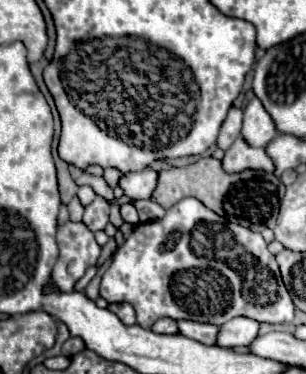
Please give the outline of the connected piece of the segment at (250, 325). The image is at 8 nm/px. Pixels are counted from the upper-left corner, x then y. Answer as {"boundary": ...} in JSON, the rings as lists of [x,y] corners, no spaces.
{"boundary":[[[234,317],[228,323],[224,323],[218,331],[216,345],[218,347],[242,347],[250,345],[258,335],[260,323],[248,317]]]}

